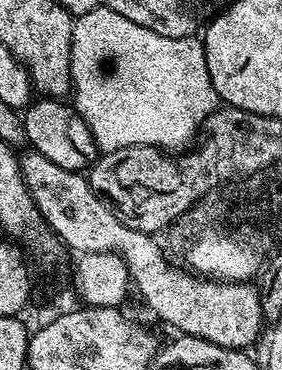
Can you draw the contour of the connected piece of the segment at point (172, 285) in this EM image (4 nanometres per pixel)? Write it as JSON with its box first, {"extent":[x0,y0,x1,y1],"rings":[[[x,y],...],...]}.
{"extent":[19,151,266,350],"rings":[[[35,151],[19,154],[22,179],[38,207],[44,222],[61,242],[64,241],[73,249],[73,254],[81,253],[116,253],[124,260],[130,274],[131,284],[140,292],[140,297],[165,321],[173,325],[177,334],[185,337],[206,339],[210,343],[218,343],[218,347],[247,350],[260,337],[260,328],[266,325],[262,315],[260,291],[255,284],[243,281],[214,281],[199,276],[187,268],[175,269],[168,265],[168,259],[160,250],[157,238],[151,233],[132,230],[111,209],[108,202],[92,190],[89,178],[83,172],[66,167],[58,167],[58,163],[50,163],[46,155]]]}

